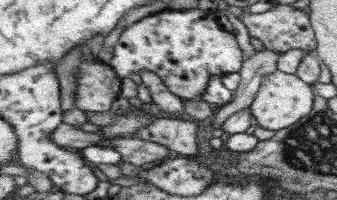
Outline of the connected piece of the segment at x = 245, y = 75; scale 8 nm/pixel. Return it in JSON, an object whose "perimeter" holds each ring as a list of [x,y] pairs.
{"perimeter":[[[261,49],[242,60],[238,71],[240,82],[233,90],[231,101],[219,106],[219,111],[214,113],[211,119],[213,129],[219,128],[227,117],[248,107],[258,90],[261,78],[276,70],[276,61],[279,56],[281,56],[279,51]]]}

